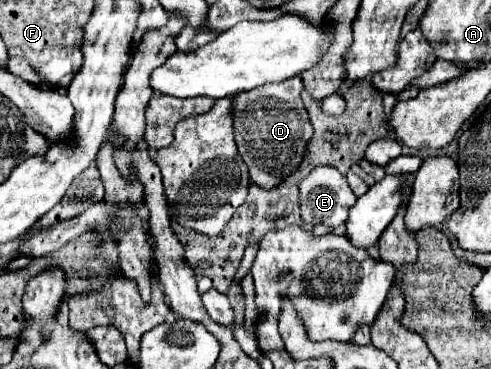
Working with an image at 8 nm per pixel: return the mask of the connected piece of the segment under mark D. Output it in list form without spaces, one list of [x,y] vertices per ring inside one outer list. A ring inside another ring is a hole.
[[[297,75],[295,79],[287,79],[287,83],[271,83],[271,85],[255,87],[255,91],[239,91],[231,97],[235,143],[241,159],[249,167],[251,183],[259,187],[271,189],[283,181],[283,175],[291,175],[291,171],[295,171],[295,167],[299,165],[299,159],[303,157],[307,139],[311,139],[311,123],[299,97],[301,89],[303,89],[303,83],[301,83],[301,77]]]

